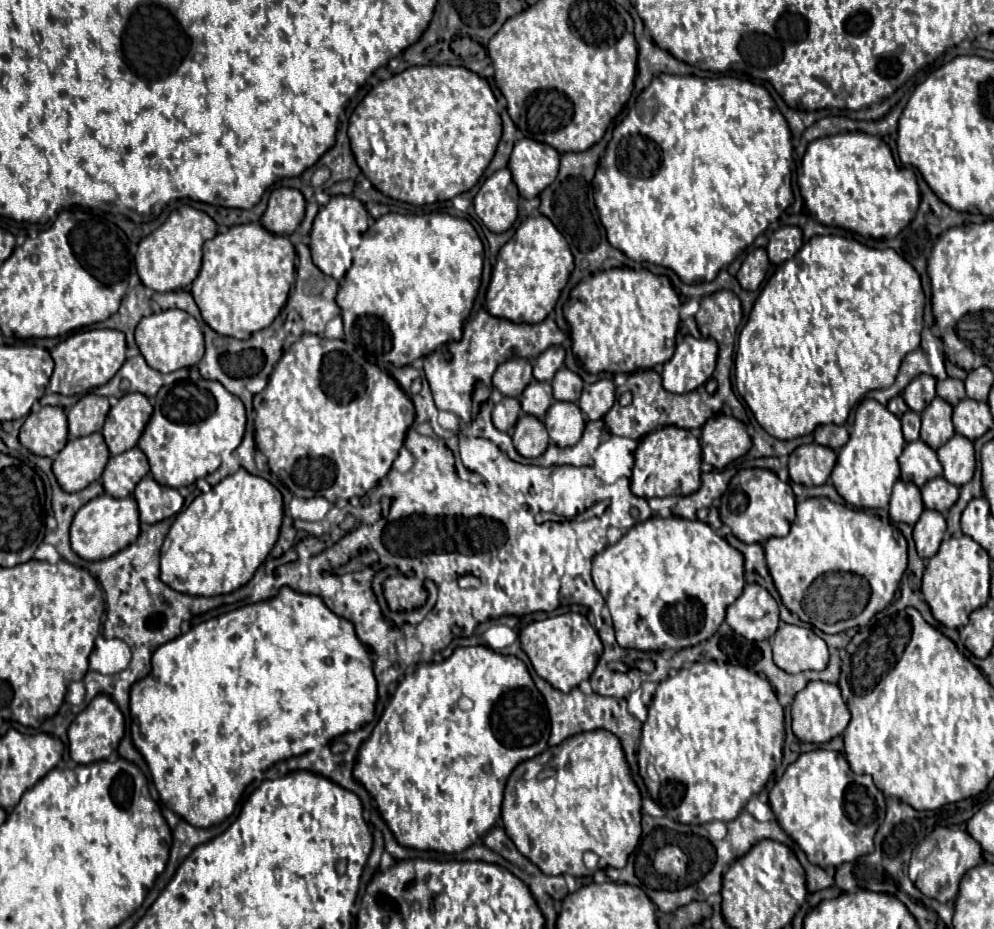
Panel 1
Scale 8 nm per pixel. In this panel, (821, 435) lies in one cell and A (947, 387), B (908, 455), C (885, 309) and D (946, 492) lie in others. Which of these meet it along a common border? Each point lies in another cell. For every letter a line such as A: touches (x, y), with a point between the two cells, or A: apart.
A: apart
B: apart
C: touches (826, 424)
D: apart

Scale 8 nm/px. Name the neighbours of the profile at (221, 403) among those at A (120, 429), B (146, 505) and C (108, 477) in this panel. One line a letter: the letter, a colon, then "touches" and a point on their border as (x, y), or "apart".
A: touches (146, 422)
B: touches (164, 484)
C: touches (145, 456)

